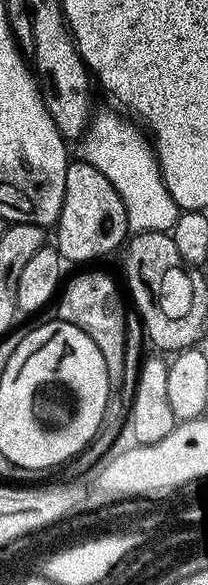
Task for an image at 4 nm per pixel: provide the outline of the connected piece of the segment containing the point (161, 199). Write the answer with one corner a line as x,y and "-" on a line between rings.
97,112
88,122
87,132
82,137
83,160
98,167
98,171
102,171
102,175
106,175
110,183
114,183
114,191
118,191
128,212
129,230
142,233
169,232
176,226
176,222
181,220
182,210
174,203
164,185
164,177
160,174
160,162
156,159
153,142
149,134
135,120
119,112
116,113

